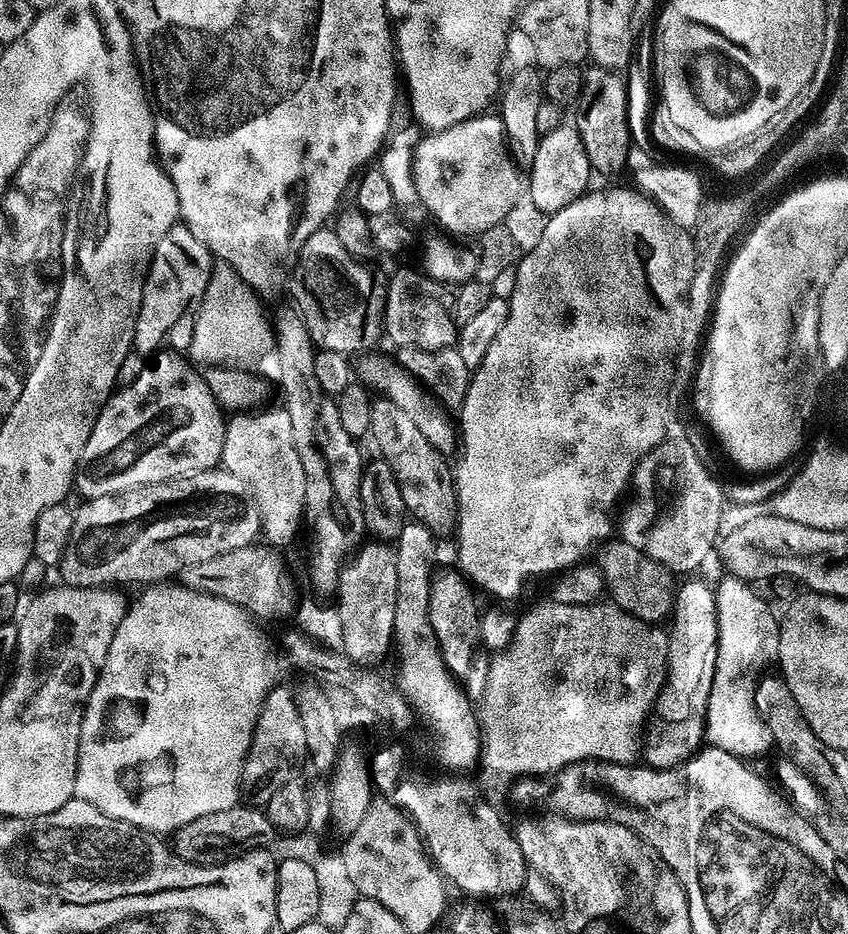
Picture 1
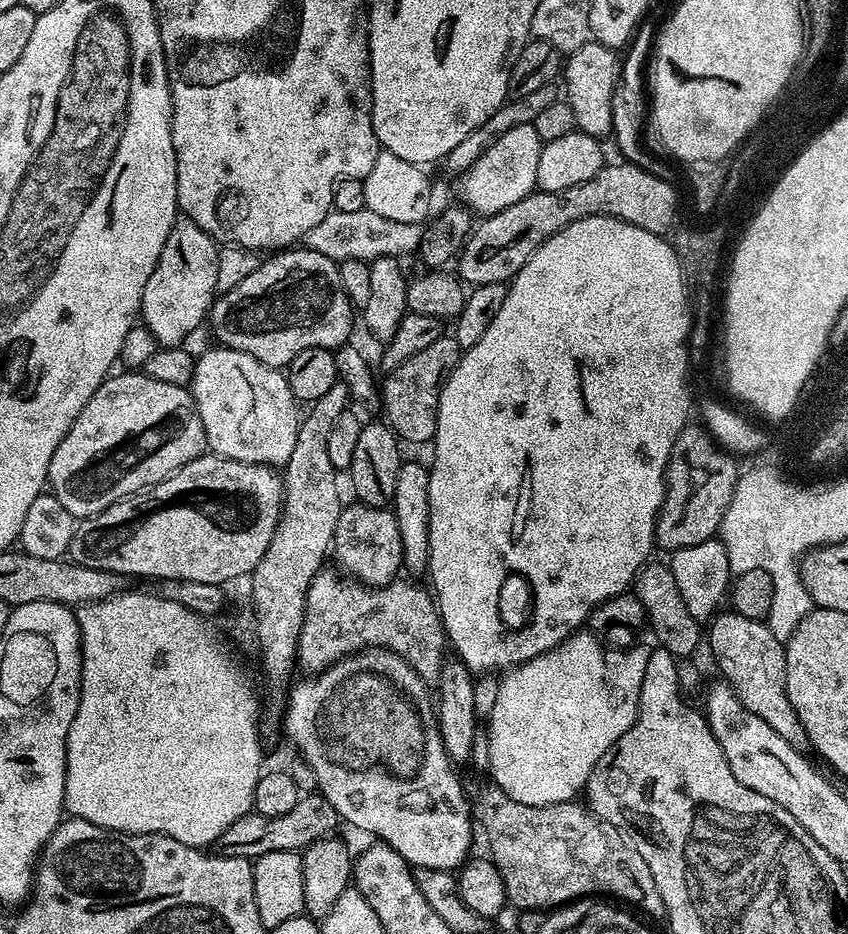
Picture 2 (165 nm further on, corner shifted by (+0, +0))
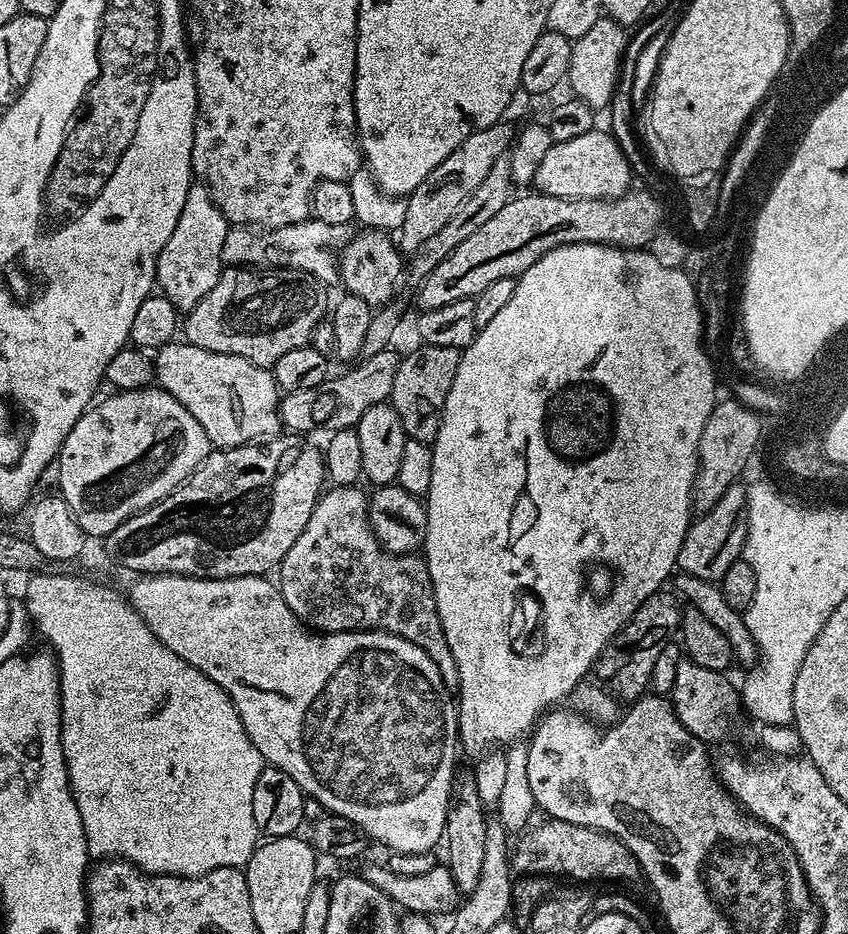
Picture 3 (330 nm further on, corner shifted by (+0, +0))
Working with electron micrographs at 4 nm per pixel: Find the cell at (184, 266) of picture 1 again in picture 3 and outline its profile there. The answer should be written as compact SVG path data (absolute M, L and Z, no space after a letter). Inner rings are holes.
M193 182L186 194L186 202L182 205L182 214L178 214L178 226L174 226L174 234L170 234L166 246L162 246L162 254L158 254L155 287L181 313L187 314L218 282L226 265L222 258L222 242L226 242L229 223L218 210L214 198L208 192L208 185Z

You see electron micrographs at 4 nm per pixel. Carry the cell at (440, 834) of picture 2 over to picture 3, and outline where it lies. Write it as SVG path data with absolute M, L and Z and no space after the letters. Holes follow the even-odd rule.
M157 573L157 574L144 574L137 577L137 580L128 593L128 600L137 613L147 622L148 628L160 642L167 646L172 653L178 655L188 665L194 666L200 673L206 674L206 678L210 678L217 686L232 699L232 704L236 708L236 713L240 716L242 726L246 730L246 734L254 742L257 750L264 755L265 761L273 768L282 768L286 774L290 774L290 778L294 778L294 782L298 782L298 786L303 790L305 797L317 800L318 803L324 807L333 816L345 816L350 822L354 822L359 828L363 828L367 837L373 836L380 844L389 844L393 849L393 853L412 853L412 852L431 852L436 848L435 844L441 843L442 837L445 835L445 824L447 822L447 812L449 806L449 799L452 795L452 785L454 783L454 773L456 768L456 754L458 755L458 737L457 737L457 724L456 724L456 710L457 705L452 704L453 693L446 686L446 682L442 682L442 674L438 670L438 666L430 658L430 654L426 654L426 650L422 650L414 642L410 642L401 636L393 636L391 632L330 632L330 633L317 633L313 629L305 626L297 618L289 606L286 605L286 600L282 598L279 587L272 581L268 581L264 576L235 576L230 579L210 579L208 577L194 577L174 575L172 573Z

